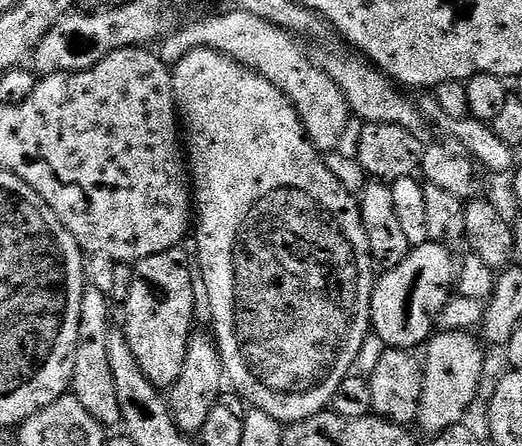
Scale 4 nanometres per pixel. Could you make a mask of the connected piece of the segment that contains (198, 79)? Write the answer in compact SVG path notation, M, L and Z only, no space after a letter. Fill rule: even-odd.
M199 47L190 53L186 53L186 57L182 57L182 61L174 64L171 68L171 73L172 92L176 98L178 123L182 128L183 142L186 144L186 163L190 168L190 187L194 192L194 235L196 231L196 255L194 251L194 259L198 264L199 278L200 275L204 278L202 291L203 294L204 291L208 294L208 307L212 310L213 329L211 328L211 330L214 332L216 346L220 350L227 382L230 384L230 387L232 385L231 390L239 395L249 408L261 411L262 413L270 413L270 417L277 419L281 425L301 423L304 419L309 419L312 415L317 415L320 411L325 410L325 408L331 404L334 393L338 393L338 385L342 385L344 378L353 370L355 359L358 357L359 350L362 349L363 341L370 333L370 324L372 322L372 284L374 282L372 267L374 268L374 260L371 255L370 245L367 243L366 229L363 228L360 204L357 196L344 188L338 181L338 177L334 177L334 173L330 173L330 169L326 169L321 152L317 151L316 146L308 140L308 135L304 131L304 126L298 117L296 107L274 85L270 85L270 81L266 81L266 77L262 77L257 71L252 70L252 68L246 67L243 63L238 63L228 55L224 55L222 52L215 51L209 47Z

